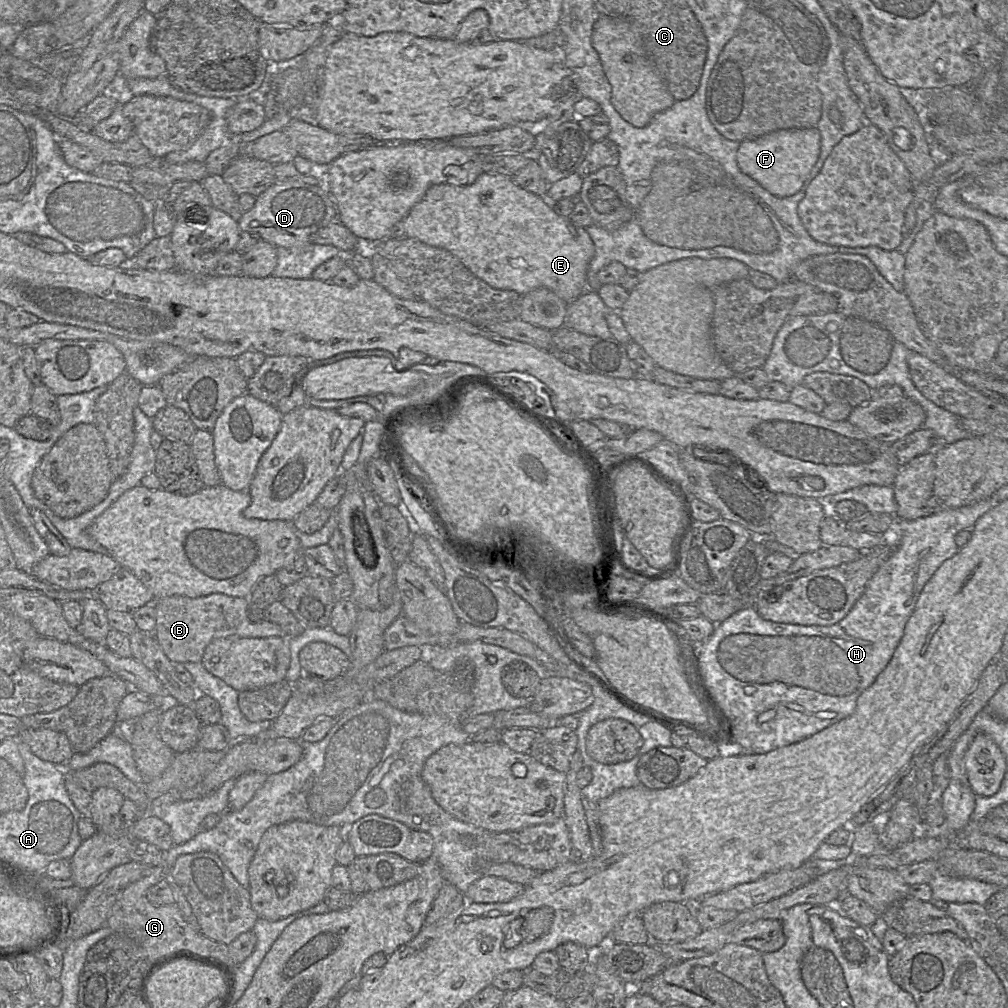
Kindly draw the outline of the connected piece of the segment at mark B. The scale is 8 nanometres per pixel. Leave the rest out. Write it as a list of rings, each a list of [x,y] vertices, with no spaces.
[[[222,593],[190,598],[169,596],[154,602],[156,608],[156,627],[154,636],[165,655],[172,662],[201,662],[207,645],[217,638],[227,636],[275,637],[283,636],[281,627],[263,619],[259,622],[248,618],[249,598],[233,597]]]

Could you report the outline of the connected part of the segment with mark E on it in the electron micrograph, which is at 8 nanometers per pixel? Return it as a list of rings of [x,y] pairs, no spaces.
[[[488,172],[480,174],[476,180],[469,185],[457,185],[451,182],[444,182],[431,186],[426,191],[424,197],[412,207],[409,213],[399,223],[397,236],[416,238],[426,244],[448,250],[459,258],[476,277],[485,281],[493,288],[513,290],[520,295],[524,295],[536,288],[545,287],[553,291],[566,303],[573,302],[586,291],[587,269],[595,254],[595,246],[587,230],[575,224],[570,217],[564,217],[555,213],[551,207],[551,202],[547,198],[521,188],[514,182],[513,178],[509,176]]]

